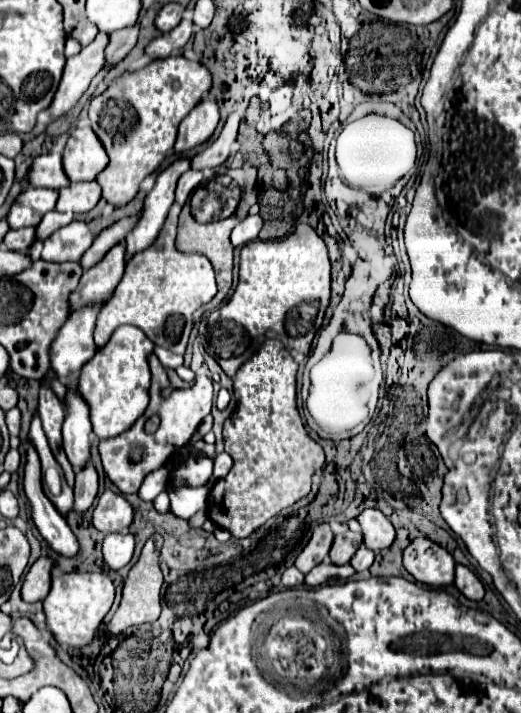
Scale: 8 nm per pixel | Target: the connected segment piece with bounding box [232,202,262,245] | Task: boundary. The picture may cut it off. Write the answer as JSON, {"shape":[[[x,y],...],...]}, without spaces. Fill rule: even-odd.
{"shape":[[[255,203],[249,210],[248,216],[242,223],[238,223],[232,231],[232,245],[244,245],[248,241],[258,239],[262,229],[262,217],[259,203]]]}

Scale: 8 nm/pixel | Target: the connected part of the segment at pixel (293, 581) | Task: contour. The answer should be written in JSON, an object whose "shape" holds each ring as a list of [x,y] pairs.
{"shape":[[[290,567],[282,575],[282,585],[292,589],[292,587],[302,587],[304,585],[304,573],[300,573],[296,567]]]}

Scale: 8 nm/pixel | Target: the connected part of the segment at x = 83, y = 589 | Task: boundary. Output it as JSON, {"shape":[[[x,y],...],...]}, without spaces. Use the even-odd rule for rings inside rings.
{"shape":[[[52,573],[52,589],[44,599],[50,633],[60,645],[82,649],[92,643],[104,615],[114,603],[114,583],[104,573]]]}

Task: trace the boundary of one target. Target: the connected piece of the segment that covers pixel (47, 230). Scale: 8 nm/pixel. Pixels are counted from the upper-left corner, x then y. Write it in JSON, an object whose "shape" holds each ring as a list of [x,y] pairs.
{"shape":[[[50,211],[46,213],[46,217],[40,221],[40,225],[36,227],[36,233],[38,233],[38,243],[40,245],[46,237],[50,237],[56,229],[60,227],[66,227],[68,223],[74,221],[74,215],[72,213],[60,213],[60,211]]]}

